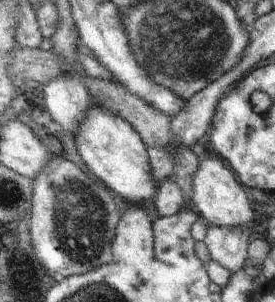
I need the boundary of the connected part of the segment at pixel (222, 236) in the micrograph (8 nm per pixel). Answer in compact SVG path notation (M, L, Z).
M213 226L207 228L204 242L212 259L233 275L243 267L245 259L248 258L247 247L253 238L253 232L243 226Z

